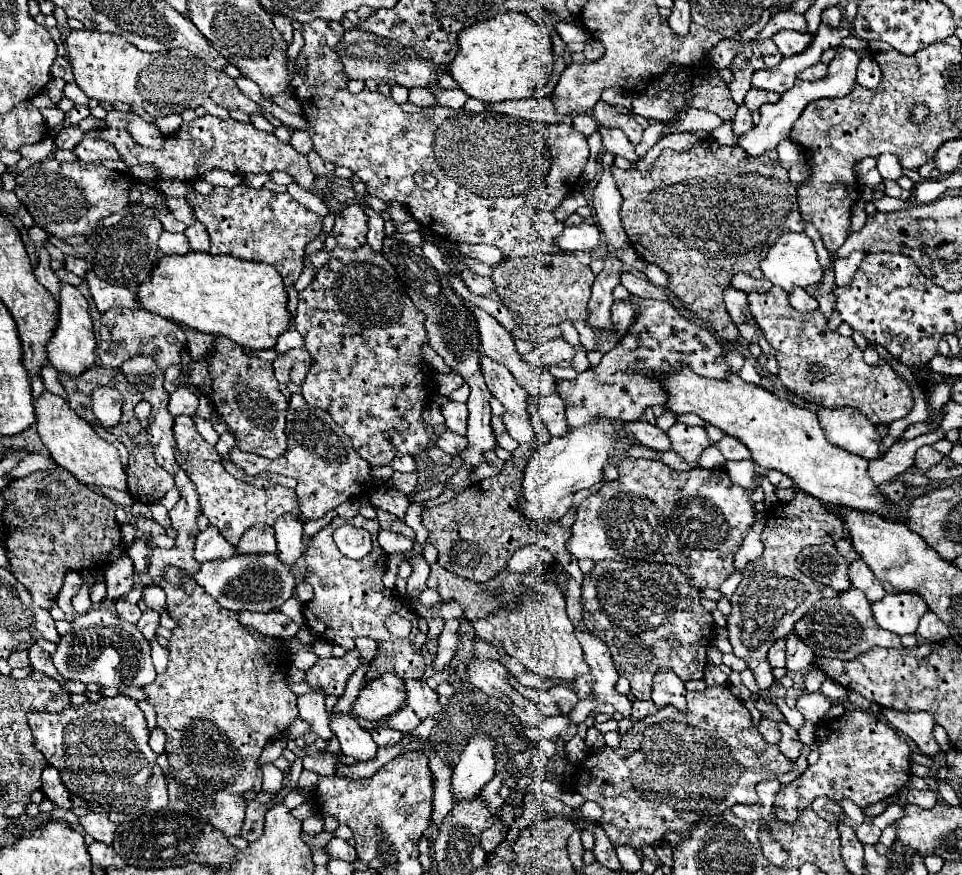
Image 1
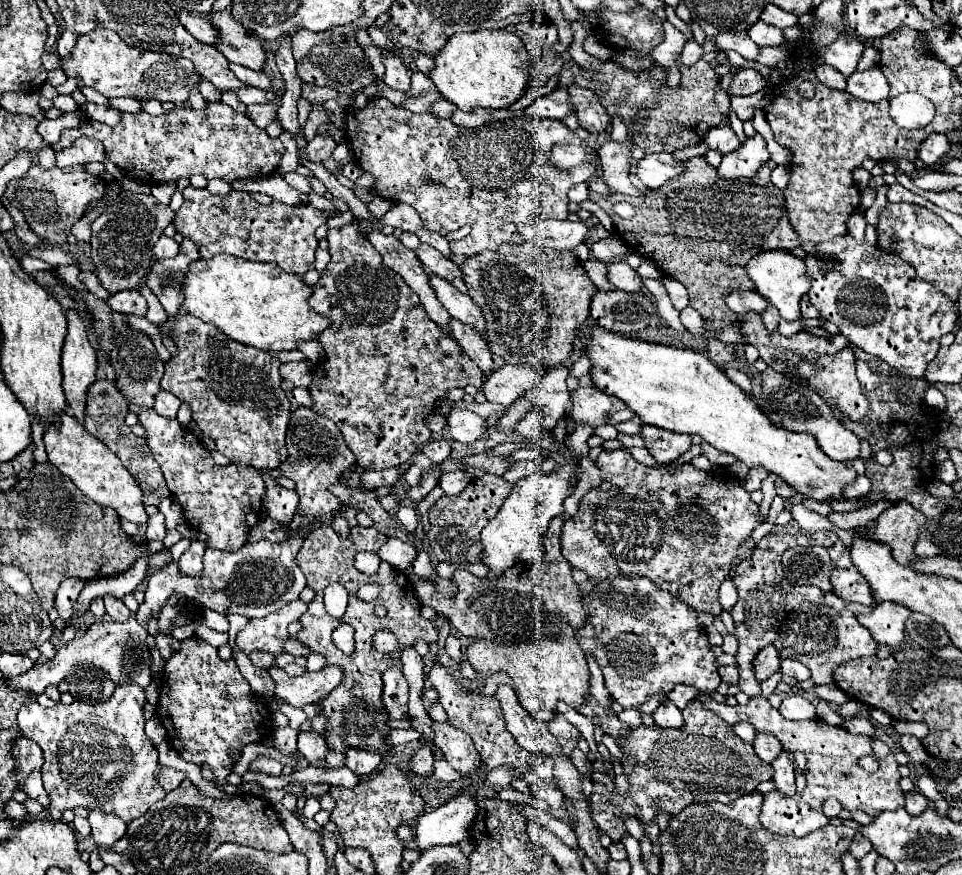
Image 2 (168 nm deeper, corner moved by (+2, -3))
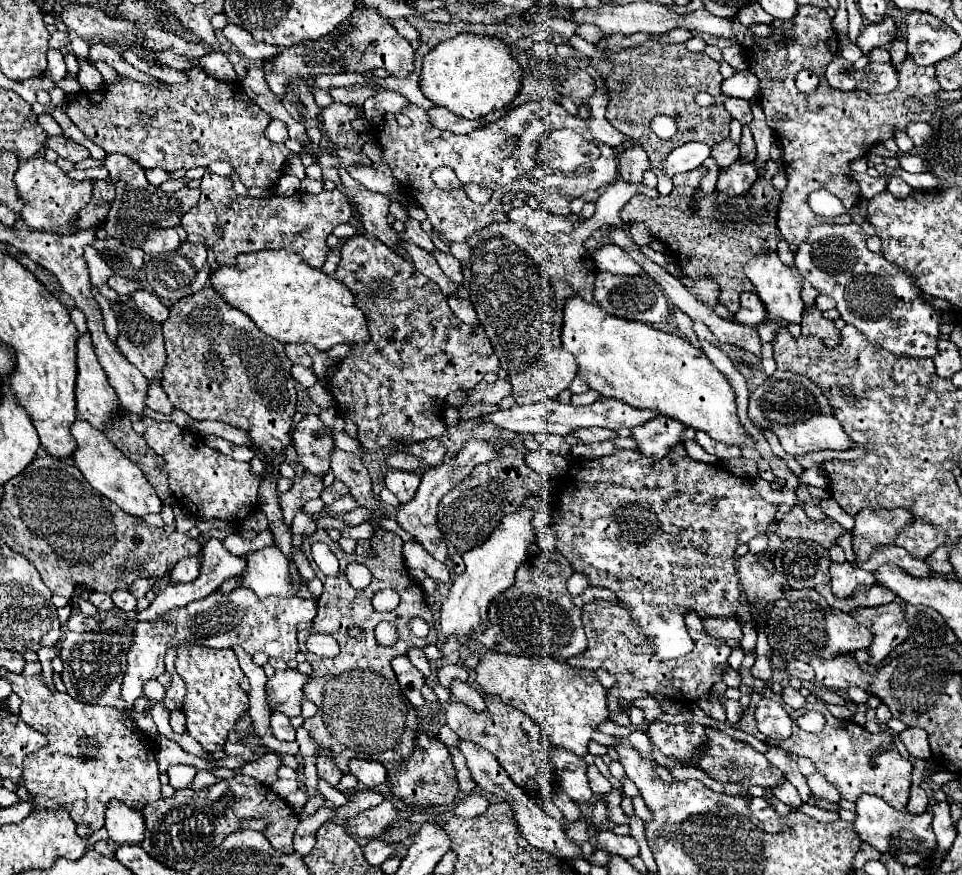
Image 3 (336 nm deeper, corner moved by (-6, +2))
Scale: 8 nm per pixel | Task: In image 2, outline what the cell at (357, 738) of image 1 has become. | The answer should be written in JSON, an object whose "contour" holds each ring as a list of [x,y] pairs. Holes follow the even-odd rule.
{"contour":[[[347,750],[345,754],[345,766],[357,774],[357,776],[371,776],[381,762],[381,756],[375,752],[363,752],[363,750]]]}

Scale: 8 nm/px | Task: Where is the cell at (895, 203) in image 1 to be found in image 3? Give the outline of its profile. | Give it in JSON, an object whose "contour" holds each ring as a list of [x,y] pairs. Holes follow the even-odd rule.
{"contour":[[[851,171],[849,176],[852,179],[857,179],[861,192],[860,196],[863,196],[868,201],[873,199],[877,193],[885,191],[887,189],[887,181],[891,179],[891,175],[887,175],[887,177],[871,177],[867,173],[855,173],[854,171]]]}

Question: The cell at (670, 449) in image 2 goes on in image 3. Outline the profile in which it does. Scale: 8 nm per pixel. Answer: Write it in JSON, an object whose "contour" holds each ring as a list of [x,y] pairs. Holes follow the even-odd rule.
{"contour":[[[655,417],[653,421],[645,421],[645,425],[637,425],[631,429],[631,435],[639,441],[639,451],[653,461],[661,461],[673,445],[681,443],[681,435],[685,425],[673,421],[669,417]]]}

